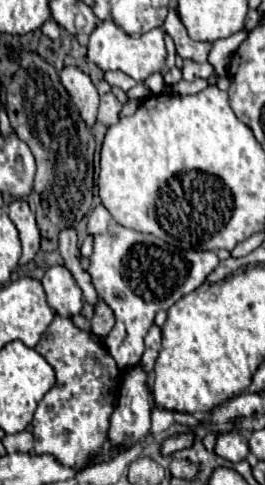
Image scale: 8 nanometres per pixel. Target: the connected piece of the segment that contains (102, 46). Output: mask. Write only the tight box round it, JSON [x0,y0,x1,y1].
[87,20,167,82]

